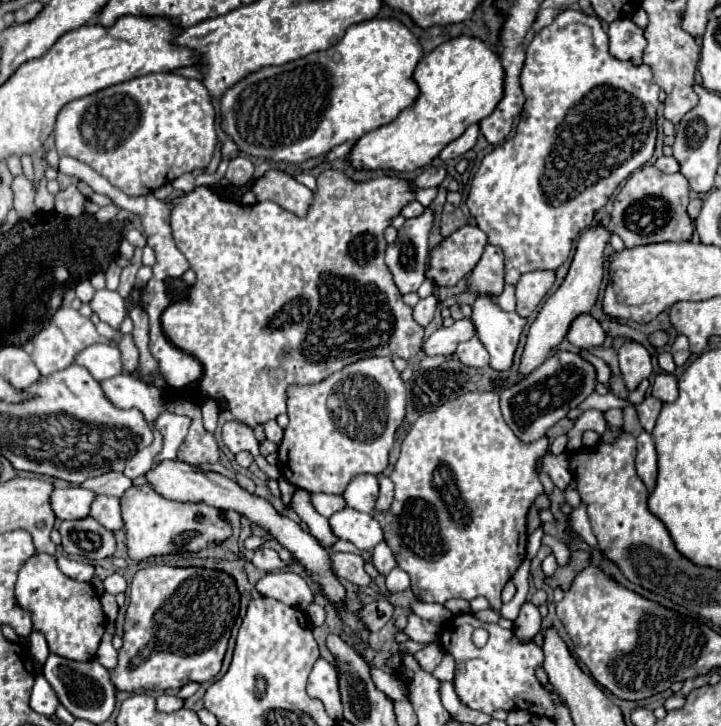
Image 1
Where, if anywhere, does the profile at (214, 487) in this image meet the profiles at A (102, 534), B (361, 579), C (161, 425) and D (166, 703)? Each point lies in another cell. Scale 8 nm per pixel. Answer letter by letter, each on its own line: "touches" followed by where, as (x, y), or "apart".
A: apart
B: touches (332, 567)
C: touches (166, 461)
D: apart

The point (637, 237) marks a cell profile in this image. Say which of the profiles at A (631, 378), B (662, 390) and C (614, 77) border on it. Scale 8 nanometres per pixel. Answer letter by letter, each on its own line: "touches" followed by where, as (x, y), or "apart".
A: apart
B: apart
C: touches (633, 172)

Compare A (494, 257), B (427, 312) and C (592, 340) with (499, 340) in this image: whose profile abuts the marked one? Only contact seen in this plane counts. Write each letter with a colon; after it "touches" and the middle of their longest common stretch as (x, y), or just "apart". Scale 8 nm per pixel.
A: touches (488, 294)
B: apart
C: apart

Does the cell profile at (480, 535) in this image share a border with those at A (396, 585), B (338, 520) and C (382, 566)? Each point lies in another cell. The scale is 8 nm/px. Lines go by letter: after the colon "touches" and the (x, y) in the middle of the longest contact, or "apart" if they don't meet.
A: touches (406, 574)
B: touches (379, 525)
C: touches (391, 551)

